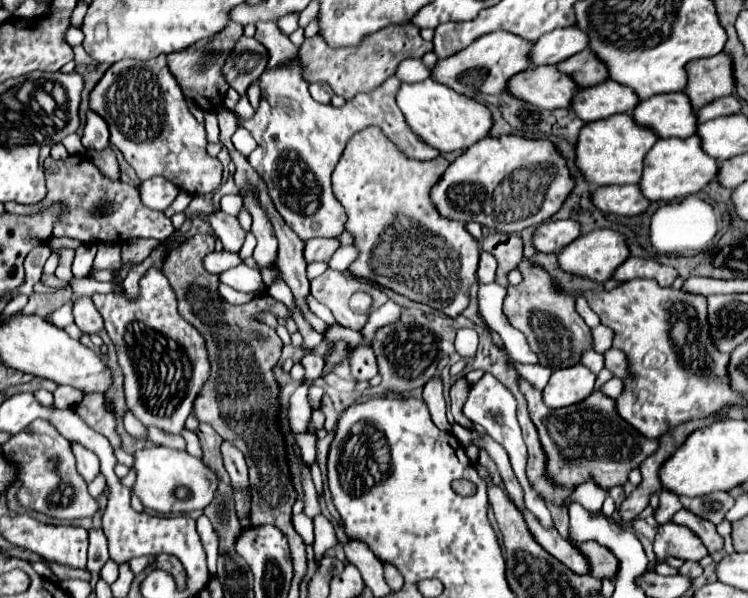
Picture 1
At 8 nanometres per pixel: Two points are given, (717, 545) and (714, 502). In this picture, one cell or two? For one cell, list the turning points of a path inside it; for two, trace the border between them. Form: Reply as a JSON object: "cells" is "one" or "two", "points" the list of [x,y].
{"cells":"two","points":[[682,508],[714,523],[716,526]]}

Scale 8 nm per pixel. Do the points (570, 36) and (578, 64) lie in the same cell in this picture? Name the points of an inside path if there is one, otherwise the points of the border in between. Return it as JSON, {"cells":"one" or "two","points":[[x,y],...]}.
{"cells":"two","points":[[557,66],[565,59],[588,48]]}

